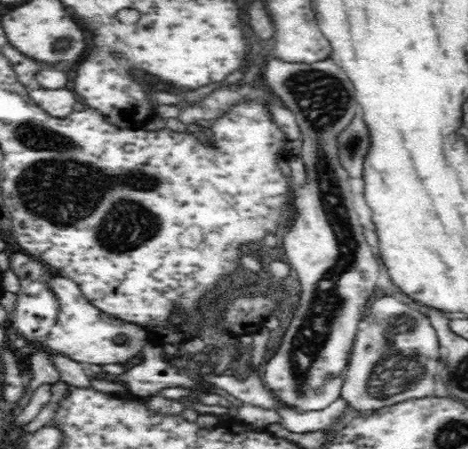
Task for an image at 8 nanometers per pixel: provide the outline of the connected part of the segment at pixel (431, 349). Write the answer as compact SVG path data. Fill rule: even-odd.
M392 296L378 298L372 302L372 308L372 314L366 318L368 326L354 340L348 378L344 380L340 398L356 410L376 410L410 398L432 396L443 350L430 320Z

